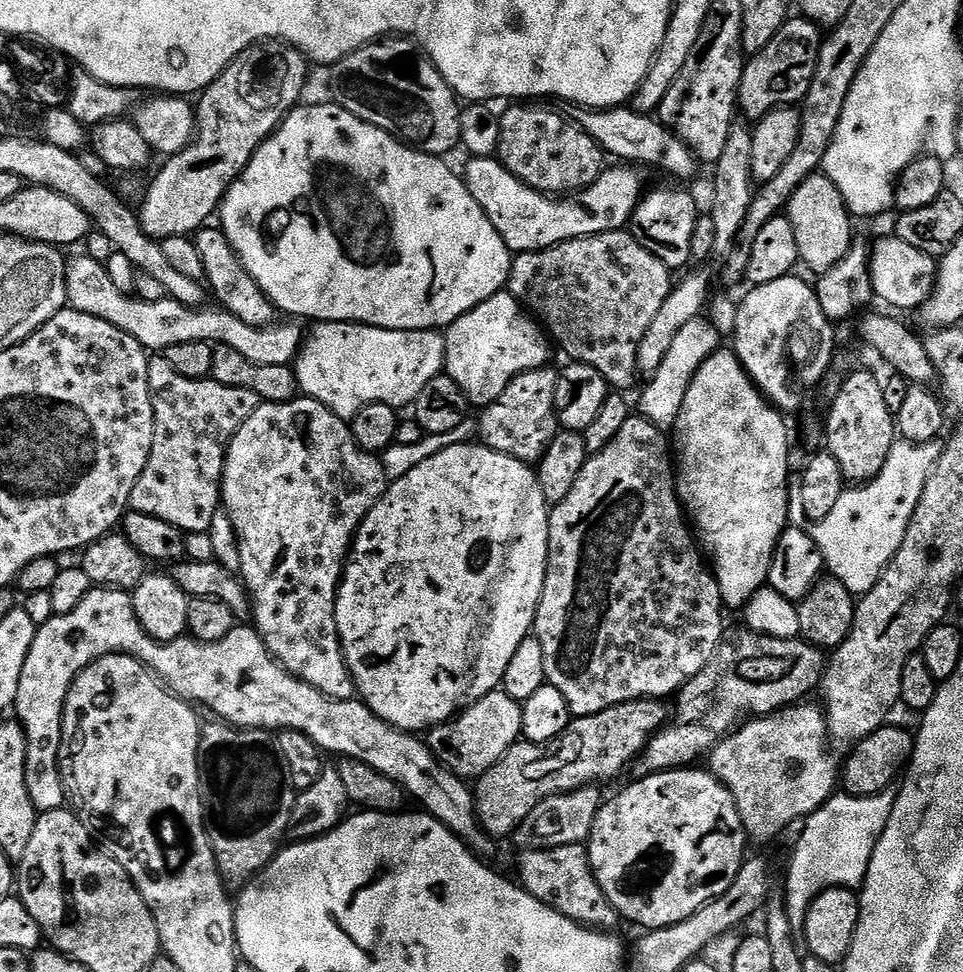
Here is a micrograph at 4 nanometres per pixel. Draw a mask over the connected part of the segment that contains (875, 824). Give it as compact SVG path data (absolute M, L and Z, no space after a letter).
M892 790L879 792L873 796L834 794L815 812L814 815L807 817L807 819L803 821L802 827L804 827L804 829L801 830L800 837L796 840L796 849L792 852L792 861L788 864L788 896L786 895L786 907L788 909L788 917L790 918L790 926L796 931L796 933L803 933L806 914L810 910L810 906L814 902L814 898L818 898L818 894L822 894L827 888L851 888L856 890L864 883L866 870L870 866L870 858L874 854L874 846L878 846L878 838L882 838L882 830L886 830L886 822L890 822L890 810L894 810L895 801L896 792Z

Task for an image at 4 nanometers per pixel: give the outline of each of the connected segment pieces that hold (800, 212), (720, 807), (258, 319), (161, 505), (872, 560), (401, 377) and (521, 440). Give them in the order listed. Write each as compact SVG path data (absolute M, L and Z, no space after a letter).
M817 174L806 178L806 182L802 182L798 190L794 190L786 215L790 226L794 228L800 264L808 267L813 274L830 270L830 266L837 264L842 259L842 254L846 254L852 245L854 217L849 212L842 194L838 194L838 186L834 186L828 176Z
M696 770L656 772L653 776L633 779L631 781L633 784L629 788L622 789L613 800L606 801L601 808L599 805L598 811L592 817L592 832L588 835L586 847L594 878L598 882L598 886L602 886L602 894L606 894L606 898L612 903L618 915L627 923L629 920L630 923L637 924L640 930L674 926L678 922L690 918L690 914L702 910L702 906L706 906L711 900L722 895L730 886L730 882L734 882L734 878L738 878L738 870L744 865L746 859L746 853L744 853L744 844L746 845L744 823L740 817L738 806L732 797L732 791L725 784L720 783L711 771L692 771Z
M205 226L201 228L199 232L195 233L194 241L198 254L202 256L204 280L210 292L210 287L212 287L213 294L220 299L217 300L219 307L223 308L225 312L234 314L234 318L246 322L246 326L270 328L277 323L278 309L272 305L264 292L250 278L248 271L240 265L240 259L234 254L234 250L228 244L227 238L219 227Z
M162 354L149 359L148 381L154 406L154 442L146 470L142 470L132 491L131 511L162 518L162 522L170 522L186 534L207 532L214 514L222 508L220 483L226 445L262 401L250 390L222 386L211 378L182 378Z
M931 440L925 444L893 444L890 458L886 458L886 466L882 466L882 470L873 480L867 484L849 487L842 494L842 498L838 498L834 510L830 510L826 518L811 525L810 531L824 559L825 569L830 573L831 579L842 582L842 586L846 586L846 590L850 590L853 597L865 596L876 585L884 567L891 562L894 554L898 554L898 546L902 546L902 538L906 538L906 526L910 526L910 518L914 518L918 498L922 498L922 490L943 449L944 444L940 440Z
M316 322L311 325L312 333L303 337L300 352L297 354L294 367L296 370L296 383L299 391L303 393L309 400L317 400L322 402L322 406L326 406L332 413L345 422L351 421L354 414L358 414L358 410L362 410L362 406L373 404L374 402L382 402L386 406L403 410L404 407L415 405L418 394L422 394L422 389L426 387L426 382L430 382L435 376L444 372L444 338L439 331L427 328L426 330L390 330L389 328L375 328L369 324L347 324L346 322Z
M545 366L538 370L524 372L498 394L490 407L483 409L478 416L478 440L498 454L510 454L524 464L535 465L546 454L546 446L556 437L556 407L554 390L556 389L557 369Z

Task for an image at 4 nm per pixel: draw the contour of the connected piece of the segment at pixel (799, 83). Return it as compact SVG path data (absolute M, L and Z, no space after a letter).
M790 18L774 34L766 50L759 52L745 63L744 73L740 79L740 95L738 108L749 122L762 119L770 110L799 105L806 98L806 90L810 90L810 82L814 78L814 66L818 66L818 50L822 32L811 20Z

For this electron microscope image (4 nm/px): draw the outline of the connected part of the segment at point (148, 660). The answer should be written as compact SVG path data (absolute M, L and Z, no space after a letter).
M93 587L91 592L86 594L86 598L82 598L82 602L78 606L74 606L74 610L70 610L70 614L62 614L61 616L53 616L50 622L39 625L36 630L36 637L33 645L30 647L30 652L26 657L26 664L22 669L21 681L18 685L18 694L16 705L14 707L15 719L20 721L20 725L24 727L26 734L26 791L30 794L30 802L34 802L37 813L49 812L50 810L58 810L65 807L66 797L64 795L64 780L60 777L60 743L62 742L62 722L64 721L64 703L72 689L72 683L85 668L89 668L96 660L101 660L103 656L133 656L139 664L144 664L148 667L148 671L153 676L159 678L166 685L168 691L175 694L180 700L186 700L193 706L199 706L201 709L209 708L213 712L213 717L219 718L225 724L231 724L233 728L258 728L265 732L275 733L277 730L286 732L297 732L298 734L306 734L306 738L310 738L310 742L314 742L320 748L321 753L329 754L333 752L336 758L354 758L358 762L366 762L366 766L374 766L374 770L378 770L378 774L386 774L394 782L398 782L398 786L404 789L409 797L412 796L418 800L423 811L428 815L442 822L444 826L451 830L454 835L463 840L470 850L477 855L485 856L490 853L495 841L485 832L479 825L479 820L476 816L475 795L471 787L466 786L467 781L463 777L456 776L449 771L444 765L437 762L436 757L429 750L427 743L421 739L419 735L411 732L401 732L399 728L392 728L382 718L378 718L378 714L374 714L374 710L370 710L364 704L364 701L359 698L350 700L331 700L326 694L322 694L318 690L314 690L314 686L306 686L306 682L296 680L292 675L273 658L266 650L266 646L262 642L262 638L256 633L255 627L252 626L237 626L234 630L230 630L230 634L226 634L226 638L222 638L218 642L210 642L202 644L198 640L193 640L191 636L185 634L179 636L174 642L163 644L154 638L150 638L150 634L146 634L146 630L142 630L142 626L138 622L138 618L134 614L134 606L132 605L131 595L127 591L118 588L97 588Z

